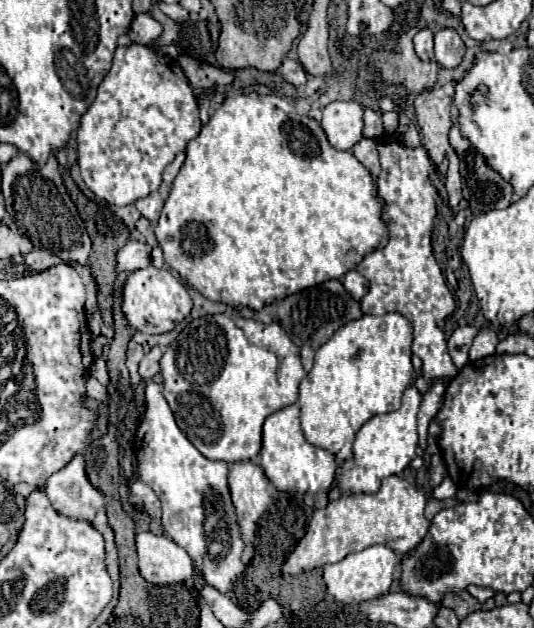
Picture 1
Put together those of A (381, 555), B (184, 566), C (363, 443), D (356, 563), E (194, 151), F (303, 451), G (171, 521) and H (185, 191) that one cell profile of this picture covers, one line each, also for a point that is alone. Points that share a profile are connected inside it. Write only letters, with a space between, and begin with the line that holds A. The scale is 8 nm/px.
A D
B
C
E H
F
G

